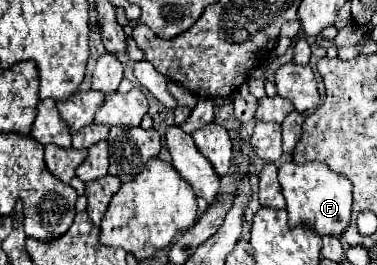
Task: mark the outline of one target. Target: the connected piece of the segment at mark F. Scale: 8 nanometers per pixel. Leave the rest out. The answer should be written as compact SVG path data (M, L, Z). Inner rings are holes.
M286 162L278 170L278 182L286 198L286 212L292 228L296 228L298 224L306 224L318 236L338 236L338 238L340 232L348 228L352 212L352 182L348 178L332 172L328 166L318 162L308 164Z

